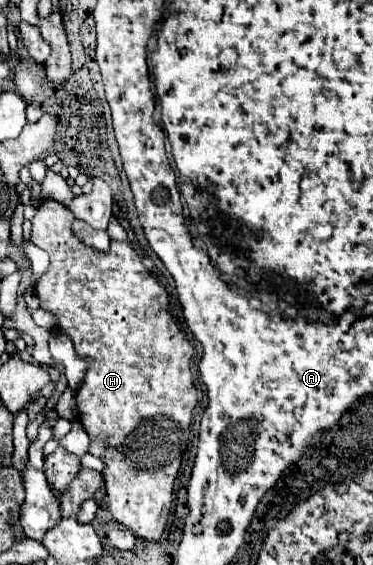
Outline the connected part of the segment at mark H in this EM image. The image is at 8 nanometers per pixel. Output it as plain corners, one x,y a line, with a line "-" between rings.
43,200
41,206
37,208
37,214
33,218
33,230
31,230
31,242
35,246
39,246
41,250
45,250
51,256
51,264
49,270
39,278
37,286
35,286
35,294
41,302
41,308
47,312
53,312
57,316
57,326
61,330
65,330
69,334
69,338
73,340
75,352
79,358
89,358
91,364
87,366
85,378
77,390
77,406
79,406
79,422
83,424
85,432
89,434
89,454
101,458
105,462
103,468
103,478
105,478
105,494
107,494
107,508
111,512
111,518
119,524
123,524
127,530
131,530
133,534
141,536
143,540
151,540
157,542
169,522
169,508
173,502
173,482
179,474
181,468
181,458
183,452
187,448
189,442
189,426
191,426
191,416
193,416
193,408
197,404
197,392
195,392
195,384
193,384
193,374
191,374
191,358
193,358
193,346
189,344
189,340
185,338
183,330
175,324
173,316
169,314
169,298
165,288
159,284
154,274
148,270
142,263
141,257
138,255
127,242
111,242
107,252
95,250
87,244
83,244
75,234
73,234
73,214
67,206
63,206
61,202
55,200

